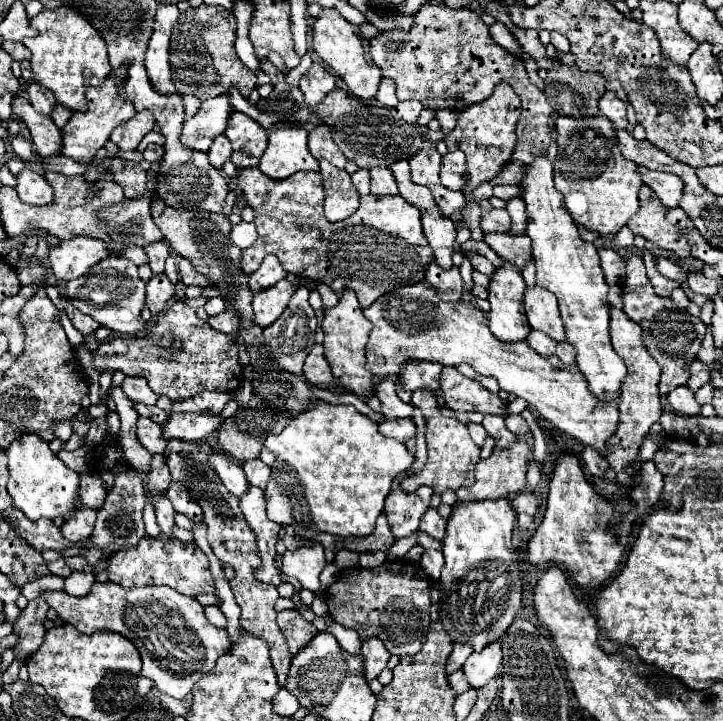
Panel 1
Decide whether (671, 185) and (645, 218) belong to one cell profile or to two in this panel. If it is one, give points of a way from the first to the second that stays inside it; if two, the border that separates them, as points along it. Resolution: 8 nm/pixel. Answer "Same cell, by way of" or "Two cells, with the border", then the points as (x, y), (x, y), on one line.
Two cells, with the border (643, 184), (647, 185), (650, 189), (652, 189), (652, 191), (658, 196), (658, 199), (660, 199), (660, 201), (669, 210)

